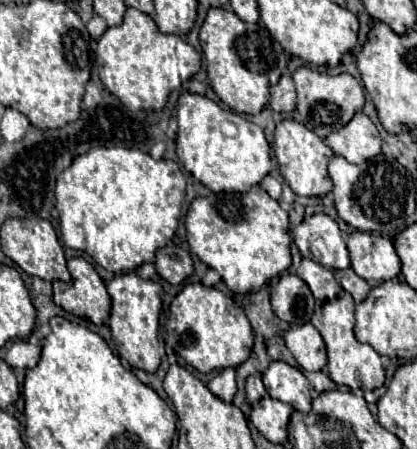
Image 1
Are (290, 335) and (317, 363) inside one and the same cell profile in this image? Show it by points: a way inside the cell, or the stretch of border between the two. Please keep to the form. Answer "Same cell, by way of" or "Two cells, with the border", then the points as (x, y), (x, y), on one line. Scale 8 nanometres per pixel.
Same cell, by way of (309, 361)

